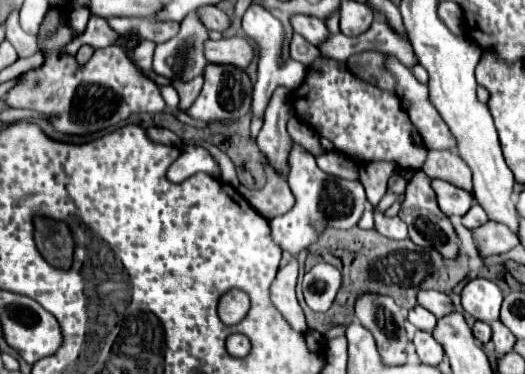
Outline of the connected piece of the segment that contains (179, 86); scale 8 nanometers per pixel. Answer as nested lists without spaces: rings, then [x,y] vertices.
[[[202,75],[196,77],[194,81],[188,81],[188,83],[172,81],[172,87],[174,87],[174,89],[178,91],[178,95],[180,95],[180,103],[178,103],[178,109],[180,109],[180,111],[186,113],[186,111],[192,107],[194,99],[198,97],[198,93],[200,93],[200,89],[202,89],[202,83],[204,83]]]

